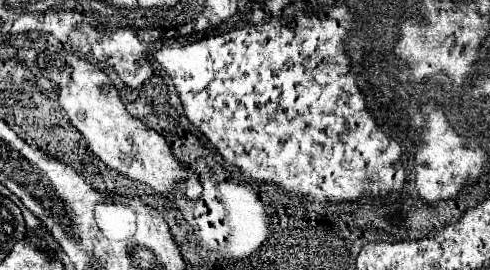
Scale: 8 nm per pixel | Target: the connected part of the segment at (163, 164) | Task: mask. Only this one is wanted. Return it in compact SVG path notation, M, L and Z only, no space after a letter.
M59 54L59 60L53 60L51 64L51 70L48 66L43 67L44 75L57 86L61 94L59 100L63 102L63 110L69 114L71 124L85 136L87 146L101 162L137 182L151 186L159 194L171 194L175 190L175 182L185 184L189 198L197 198L201 194L197 176L173 158L163 136L147 128L141 120L133 118L125 110L117 88L101 68L73 54Z

